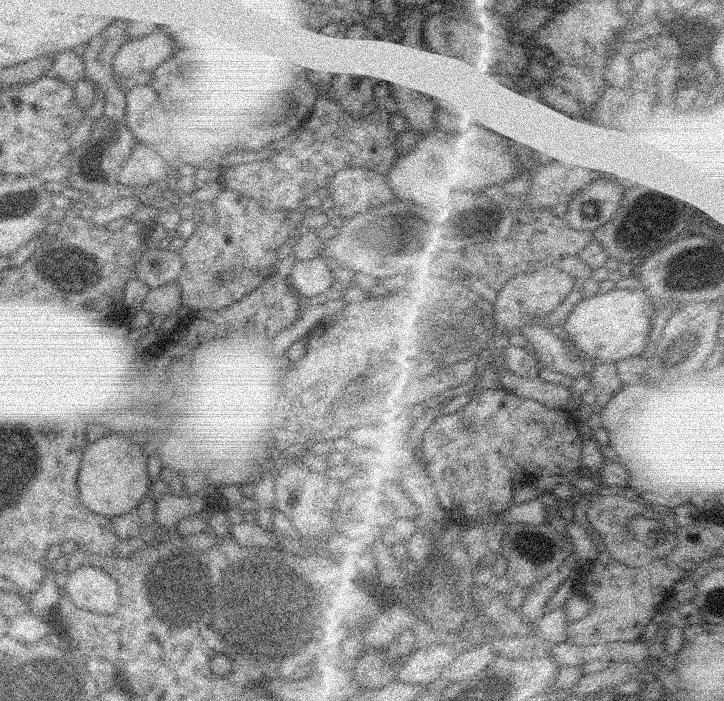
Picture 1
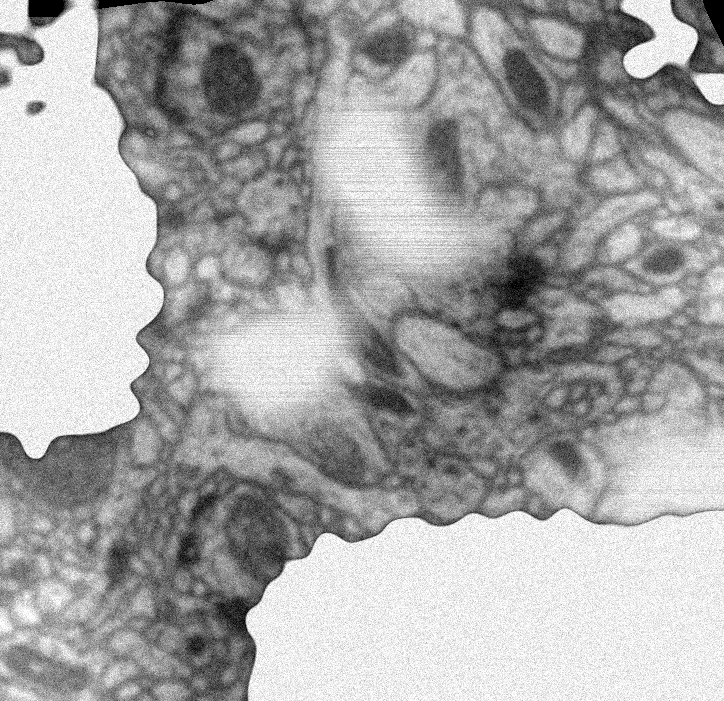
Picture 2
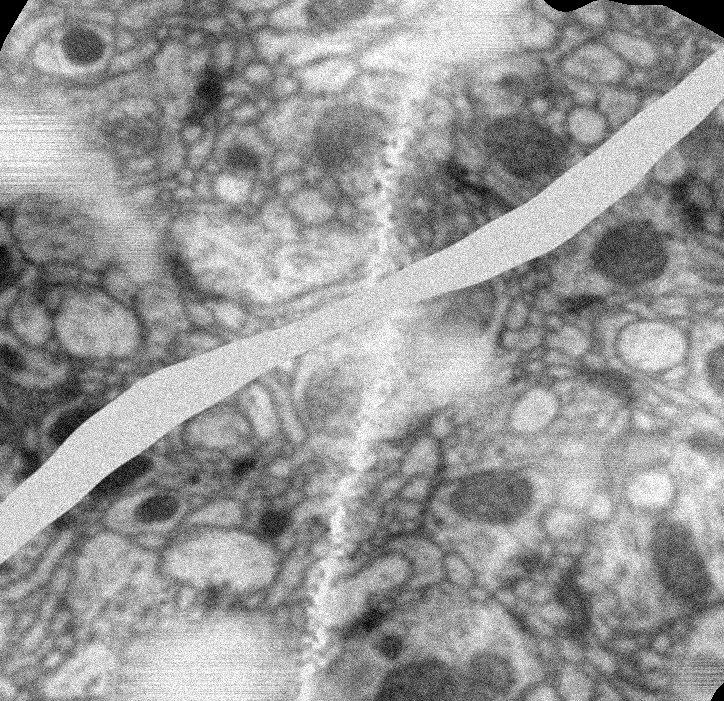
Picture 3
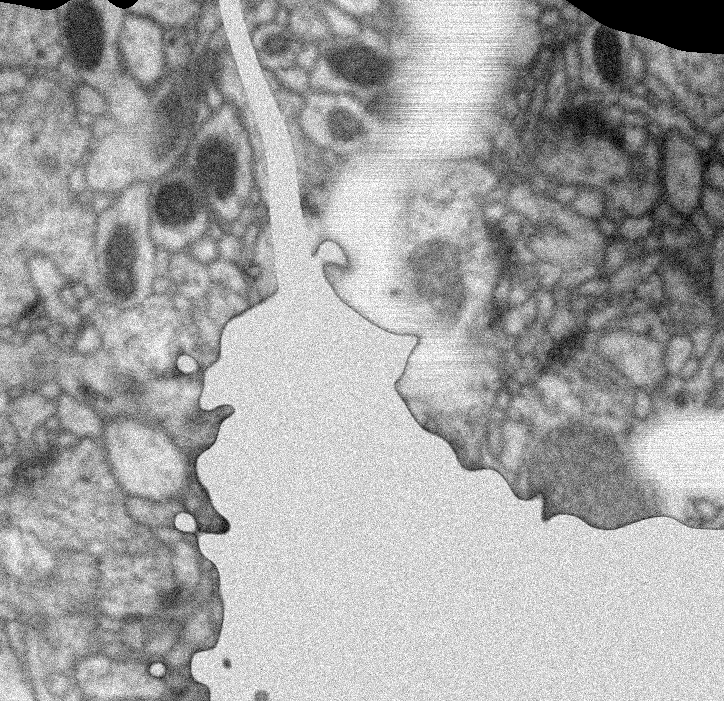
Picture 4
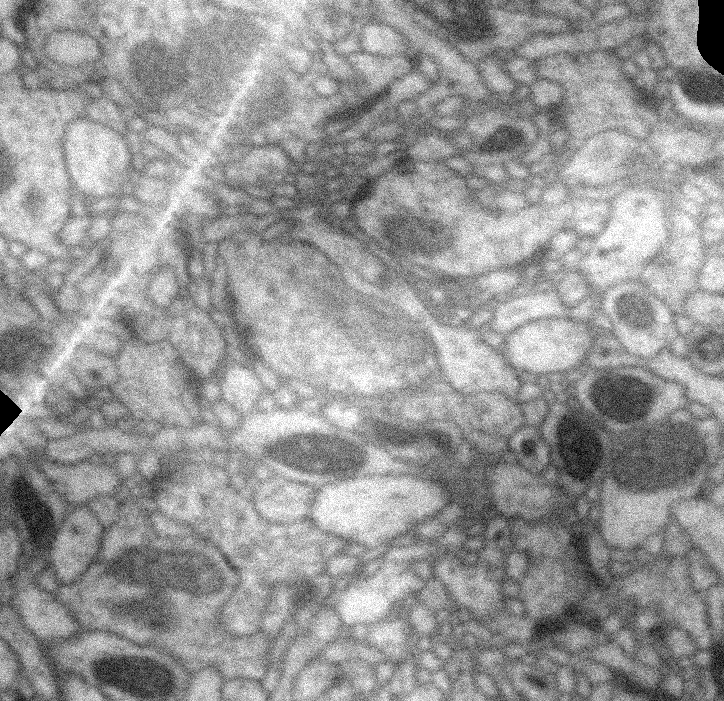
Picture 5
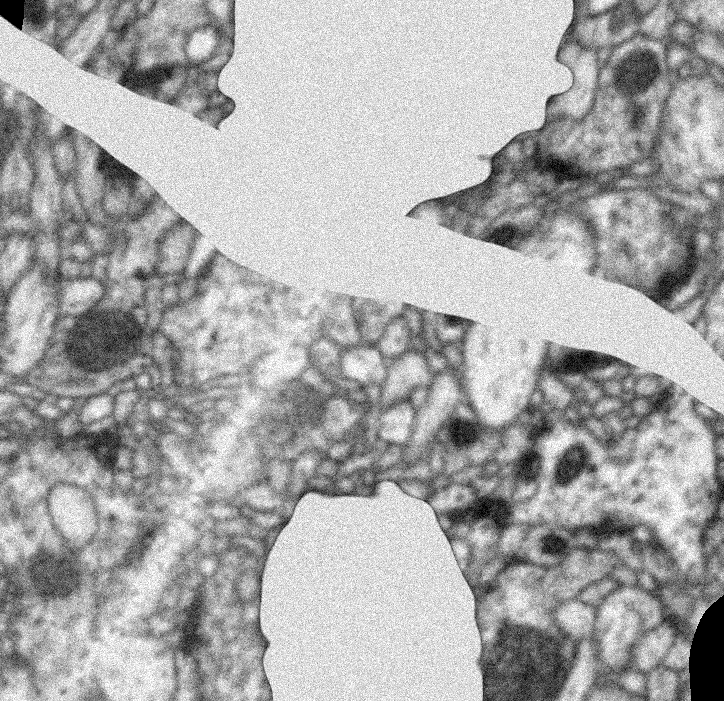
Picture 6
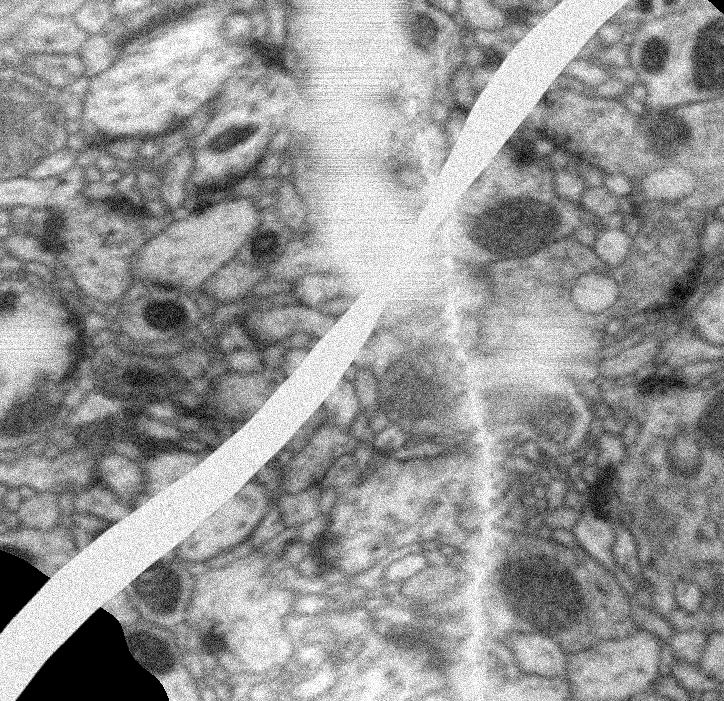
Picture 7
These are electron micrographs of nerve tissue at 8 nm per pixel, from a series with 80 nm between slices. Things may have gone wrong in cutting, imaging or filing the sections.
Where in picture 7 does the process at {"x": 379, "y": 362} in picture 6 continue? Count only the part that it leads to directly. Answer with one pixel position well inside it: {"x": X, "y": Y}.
{"x": 339, "y": 396}

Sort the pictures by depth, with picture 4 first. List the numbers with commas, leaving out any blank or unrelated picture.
4, 2, 5, 1, 3, 7, 6

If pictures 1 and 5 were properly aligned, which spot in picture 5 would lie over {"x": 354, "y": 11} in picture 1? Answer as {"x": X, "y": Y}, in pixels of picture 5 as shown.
{"x": 270, "y": 636}

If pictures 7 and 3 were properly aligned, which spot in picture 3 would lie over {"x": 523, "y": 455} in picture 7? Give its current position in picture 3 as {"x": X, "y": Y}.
{"x": 413, "y": 243}

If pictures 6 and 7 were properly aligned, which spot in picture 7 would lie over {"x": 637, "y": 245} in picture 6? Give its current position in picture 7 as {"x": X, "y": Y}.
{"x": 97, "y": 238}

